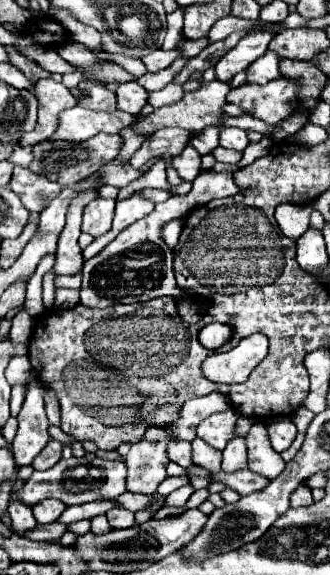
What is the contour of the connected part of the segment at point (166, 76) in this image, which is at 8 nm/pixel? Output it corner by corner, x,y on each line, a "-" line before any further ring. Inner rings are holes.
179,57
179,59
175,59
167,69
163,69
163,71
159,71
159,73
155,73
155,75
151,75
151,73
145,73
143,77
139,77
137,79
137,83
141,85
141,87
145,87
147,91
159,91
159,89
163,89
177,73
179,73
179,69
183,69
185,65
187,65
187,57

